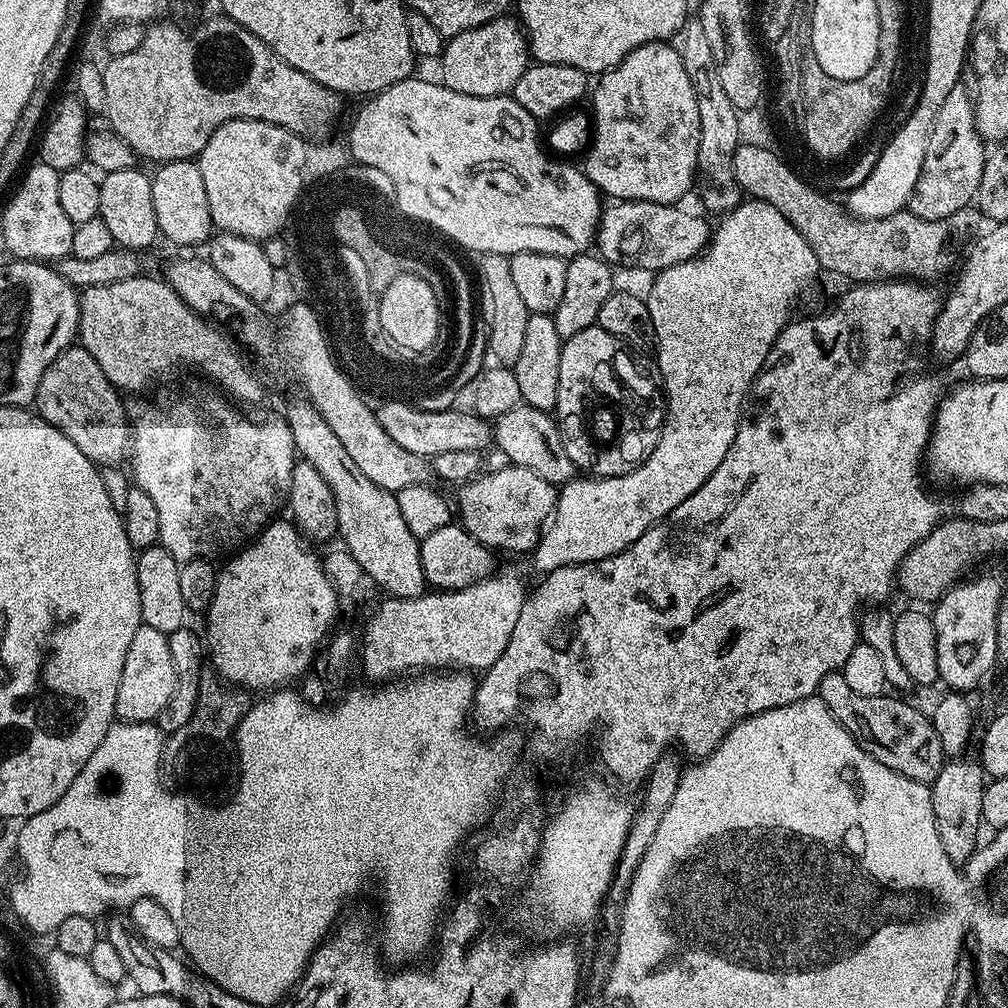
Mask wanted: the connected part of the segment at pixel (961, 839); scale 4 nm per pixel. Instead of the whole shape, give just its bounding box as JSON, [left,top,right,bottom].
[930,758,986,866]

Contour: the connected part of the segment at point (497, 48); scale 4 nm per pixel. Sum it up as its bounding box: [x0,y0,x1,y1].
[442,14,530,96]

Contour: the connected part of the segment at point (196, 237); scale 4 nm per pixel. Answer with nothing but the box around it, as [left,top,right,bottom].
[152,159,213,245]

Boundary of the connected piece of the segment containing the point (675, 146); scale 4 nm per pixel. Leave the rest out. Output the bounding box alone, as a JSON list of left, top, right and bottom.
[582,42,700,204]

